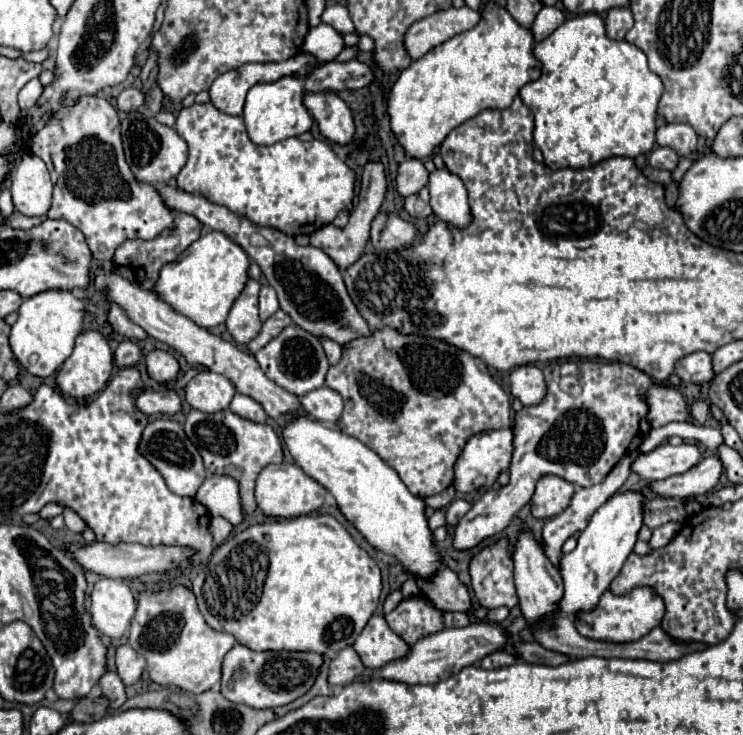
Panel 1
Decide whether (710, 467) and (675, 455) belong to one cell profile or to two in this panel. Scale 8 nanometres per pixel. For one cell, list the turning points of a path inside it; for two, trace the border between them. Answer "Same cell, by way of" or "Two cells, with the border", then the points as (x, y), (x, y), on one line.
Two cells, with the border (650, 481), (661, 481), (671, 476), (685, 474), (691, 468), (697, 467), (697, 464), (701, 463), (705, 455)

